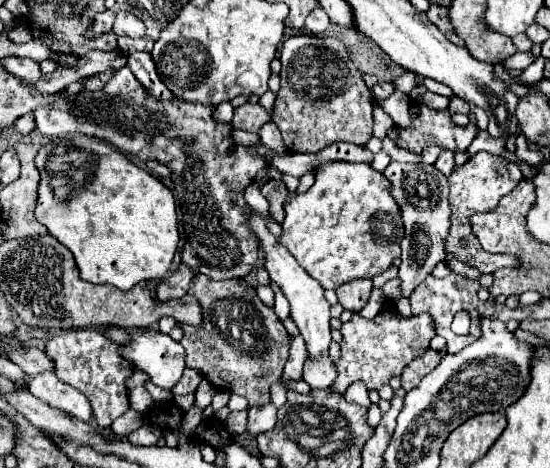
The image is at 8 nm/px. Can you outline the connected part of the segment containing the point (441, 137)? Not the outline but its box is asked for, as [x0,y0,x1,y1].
[396,102,478,154]

